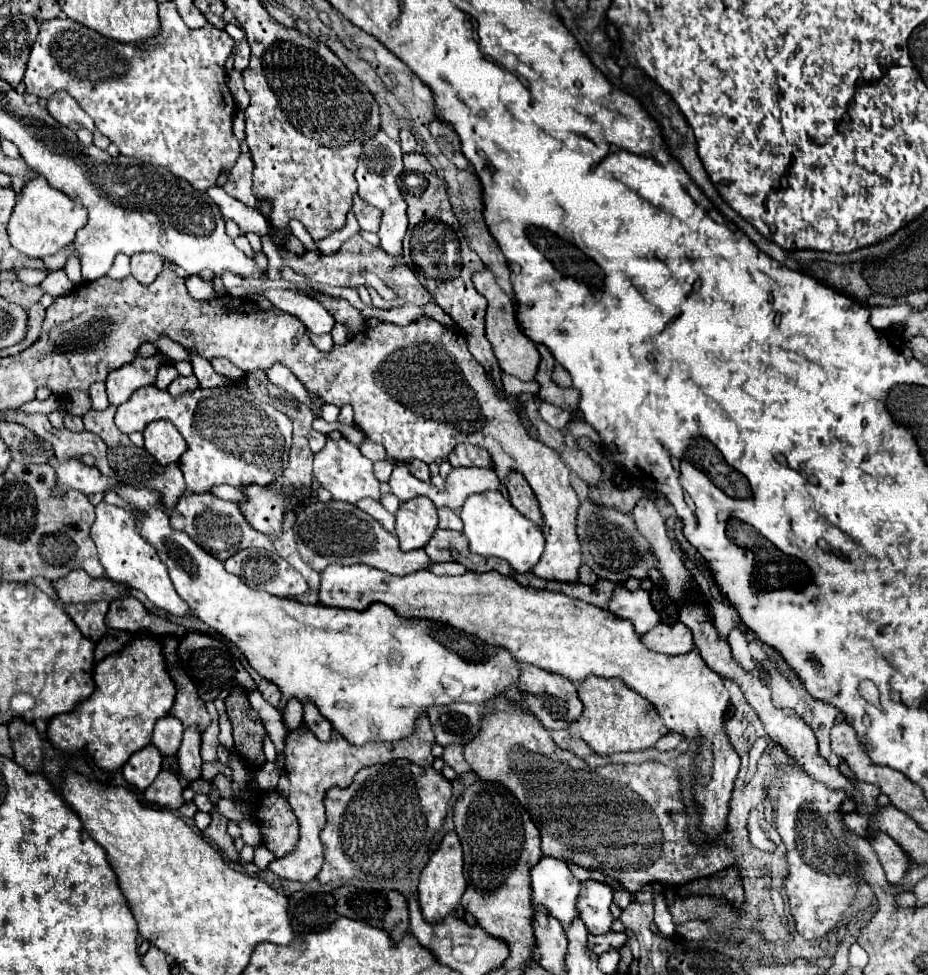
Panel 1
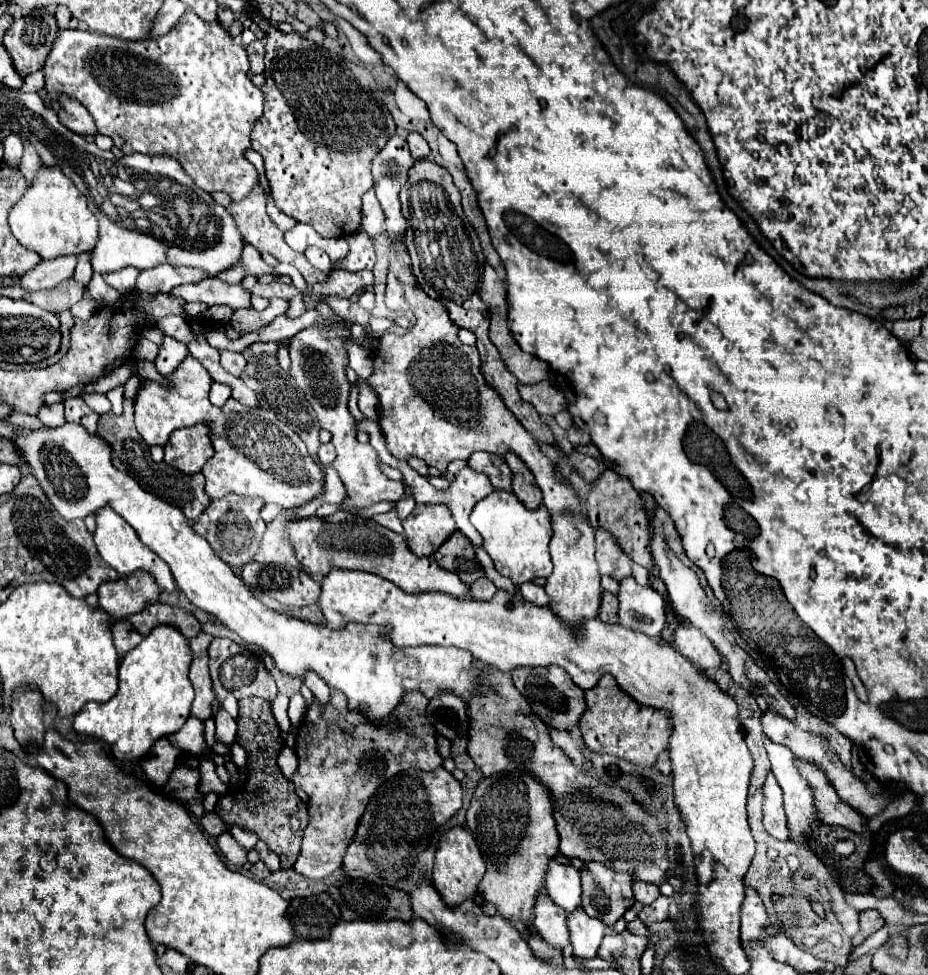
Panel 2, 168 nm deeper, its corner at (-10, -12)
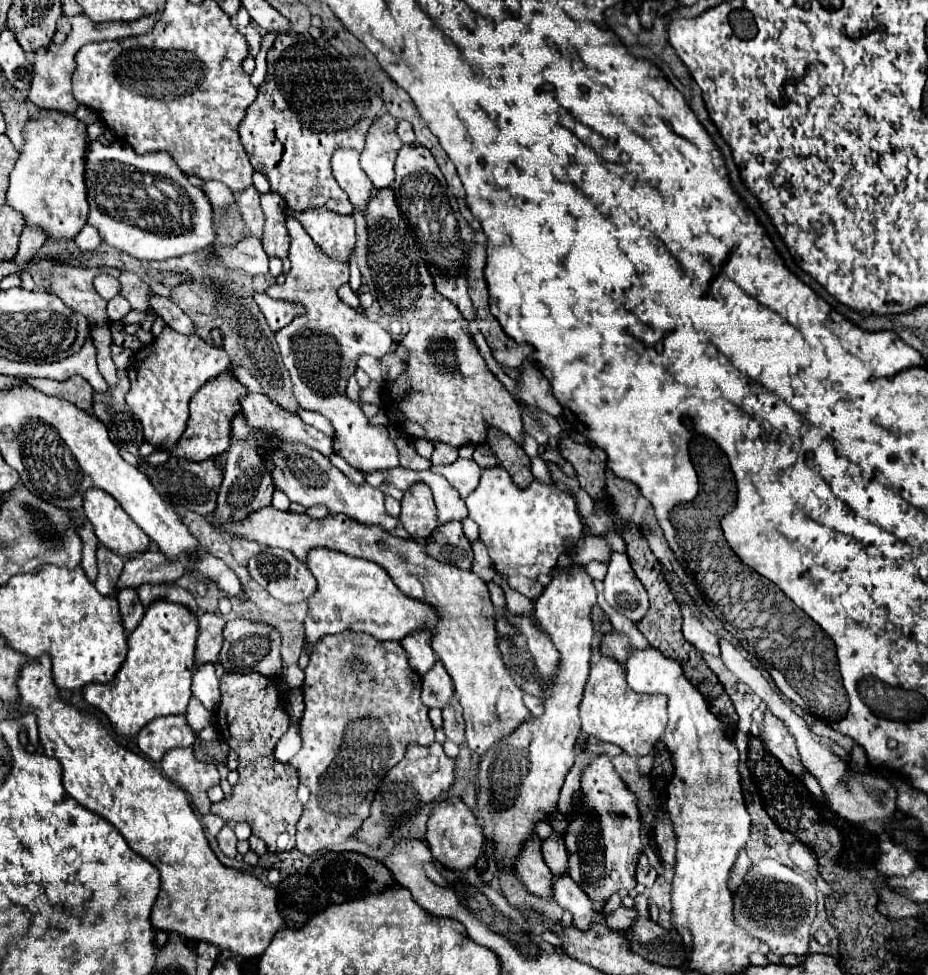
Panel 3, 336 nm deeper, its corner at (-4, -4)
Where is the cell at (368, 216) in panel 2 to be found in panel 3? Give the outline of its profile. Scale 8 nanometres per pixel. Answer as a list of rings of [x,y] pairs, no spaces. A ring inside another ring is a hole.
[[[338,148],[332,154],[332,174],[336,182],[342,186],[342,190],[348,194],[352,206],[366,210],[374,186],[358,164],[358,150]]]

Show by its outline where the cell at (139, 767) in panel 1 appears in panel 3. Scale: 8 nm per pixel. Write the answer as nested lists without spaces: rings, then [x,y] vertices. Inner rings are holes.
[[[184,714],[154,718],[138,732],[138,746],[146,758],[158,762],[168,750],[192,746],[196,732],[188,726]]]

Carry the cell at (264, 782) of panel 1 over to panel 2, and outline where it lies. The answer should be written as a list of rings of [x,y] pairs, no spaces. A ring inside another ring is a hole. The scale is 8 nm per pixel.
[[[282,748],[280,750],[280,756],[278,756],[278,766],[282,770],[282,774],[286,776],[286,780],[292,780],[292,776],[296,774],[296,768],[298,768],[298,758],[294,754],[292,748]]]

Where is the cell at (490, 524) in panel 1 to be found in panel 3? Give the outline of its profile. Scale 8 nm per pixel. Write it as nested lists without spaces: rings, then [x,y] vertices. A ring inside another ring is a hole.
[[[502,466],[484,468],[478,488],[466,496],[466,506],[480,528],[480,540],[492,558],[494,570],[506,578],[520,574],[536,580],[540,574],[548,574],[560,554],[568,552],[568,542],[576,544],[584,536],[584,524],[572,494],[540,480],[534,480],[526,490],[518,488]]]

